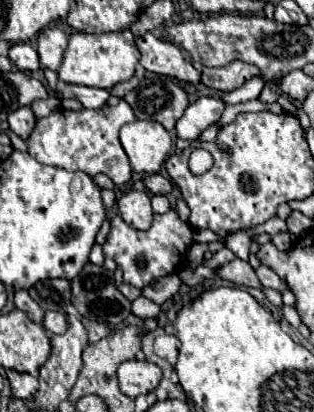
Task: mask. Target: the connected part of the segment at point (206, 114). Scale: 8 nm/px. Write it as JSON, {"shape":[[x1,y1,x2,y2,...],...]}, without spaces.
{"shape":[[198,98,194,104,190,104,184,112,184,116,176,122,176,136,182,140,196,140,210,124,218,122,224,112,224,104,218,98]]}

